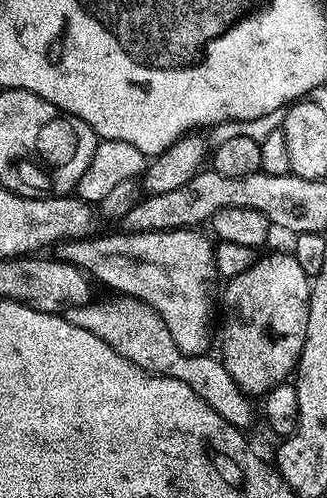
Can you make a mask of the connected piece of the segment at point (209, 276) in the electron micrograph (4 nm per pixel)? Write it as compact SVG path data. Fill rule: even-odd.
M191 227L139 233L118 232L101 237L92 236L81 240L62 242L57 249L58 258L77 266L97 283L99 281L117 291L116 294L136 298L156 310L161 315L162 323L169 331L169 335L173 338L173 343L182 354L205 355L210 350L208 349L207 331L213 309L213 299L215 297L216 300L219 283L212 240L210 242L199 233L200 230Z

